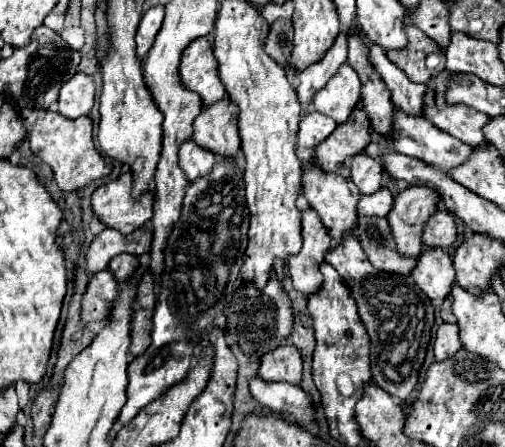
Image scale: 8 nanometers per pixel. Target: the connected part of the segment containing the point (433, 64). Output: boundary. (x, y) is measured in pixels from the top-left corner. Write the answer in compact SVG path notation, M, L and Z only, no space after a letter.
M407 24L405 26L409 44L401 50L389 50L387 58L395 62L411 82L421 82L427 84L431 76L437 76L445 68L445 54L433 38L427 34L421 34L415 26Z

